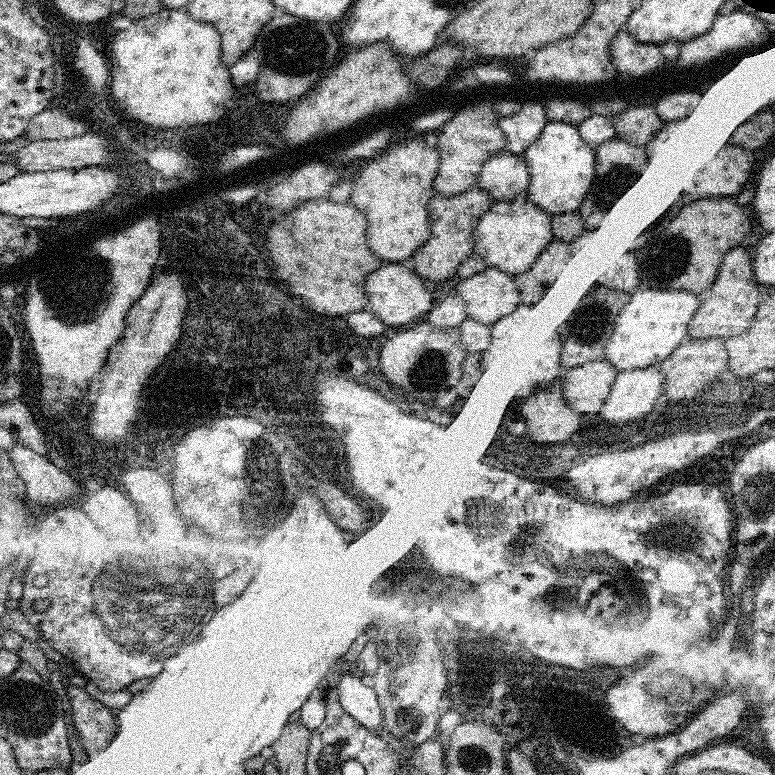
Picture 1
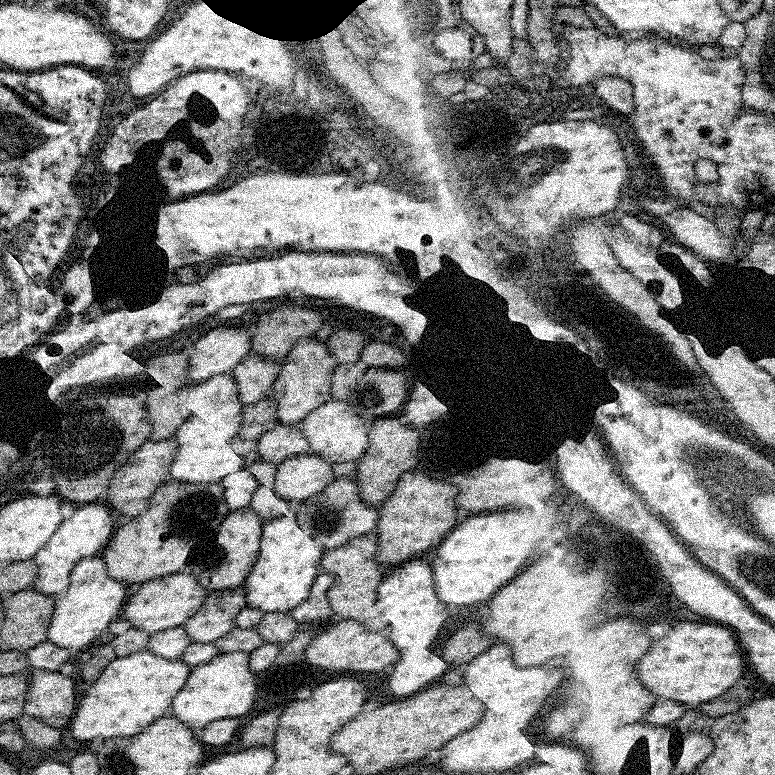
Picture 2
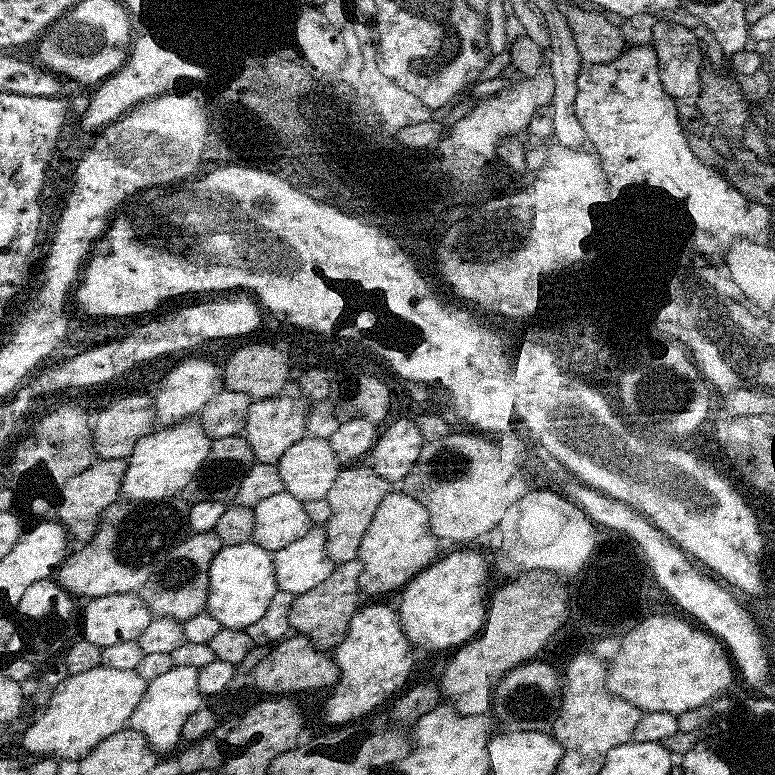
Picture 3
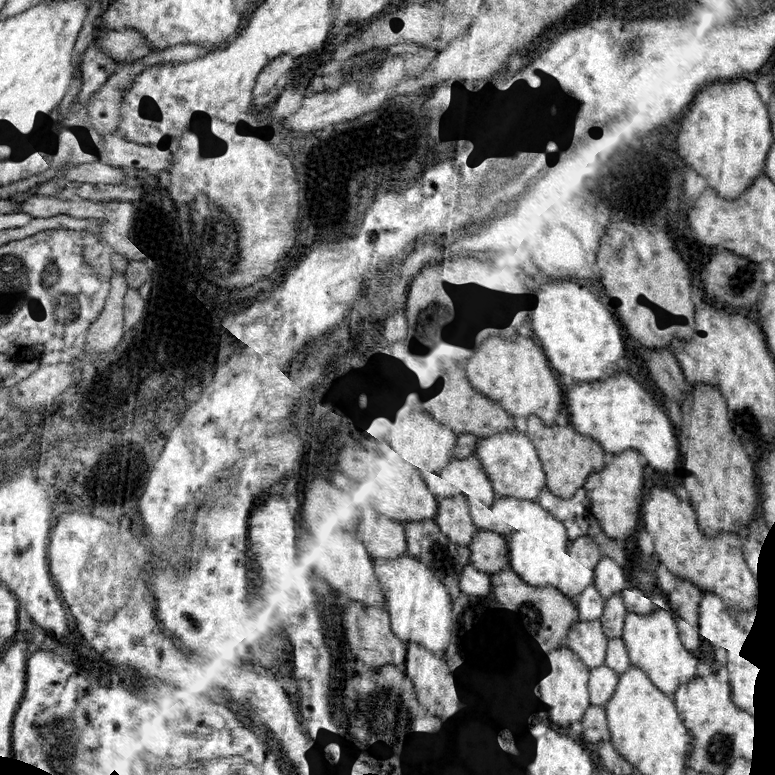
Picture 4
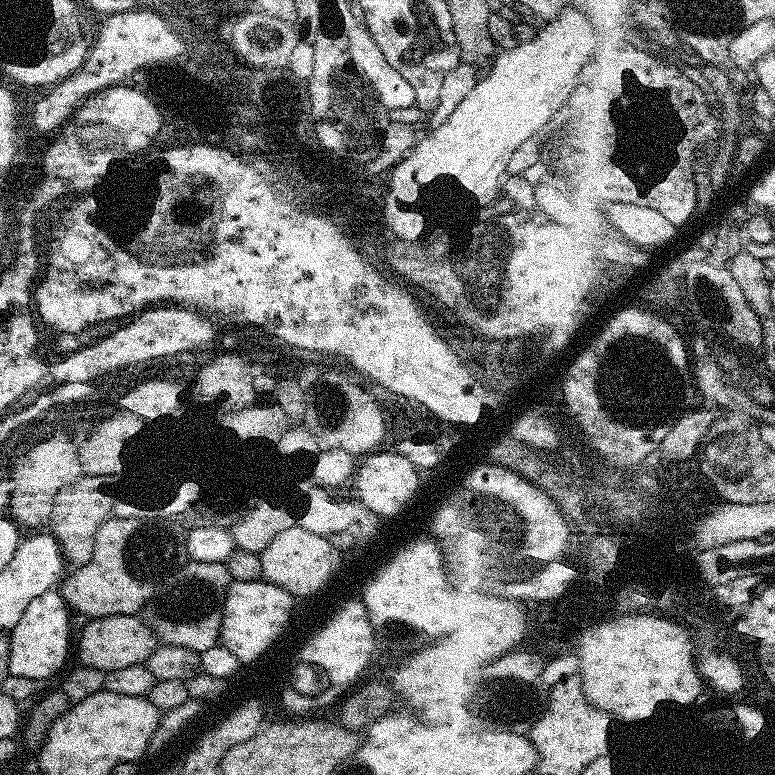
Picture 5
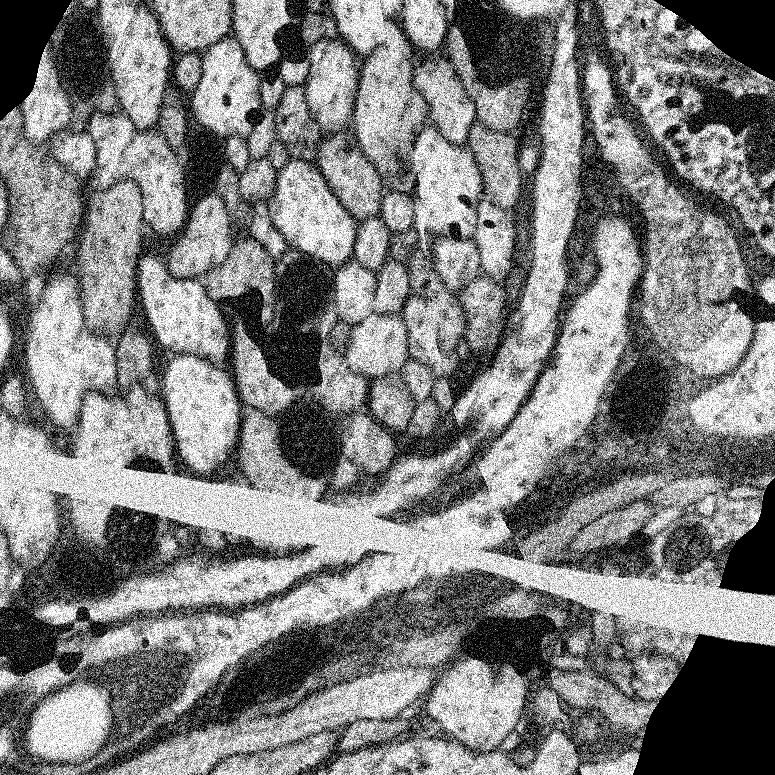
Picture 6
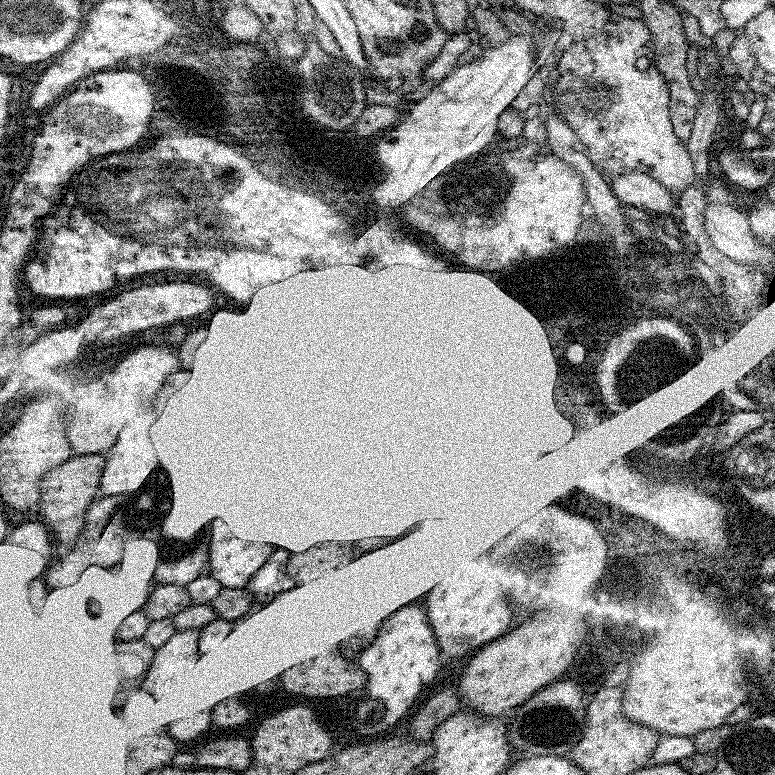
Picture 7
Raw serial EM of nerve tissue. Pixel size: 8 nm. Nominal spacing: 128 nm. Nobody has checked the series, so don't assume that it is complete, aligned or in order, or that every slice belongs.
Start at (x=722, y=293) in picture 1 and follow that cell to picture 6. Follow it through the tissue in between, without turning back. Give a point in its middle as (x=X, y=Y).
(x=453, y=113)

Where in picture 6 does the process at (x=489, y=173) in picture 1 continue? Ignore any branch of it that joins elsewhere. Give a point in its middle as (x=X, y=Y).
(x=303, y=301)

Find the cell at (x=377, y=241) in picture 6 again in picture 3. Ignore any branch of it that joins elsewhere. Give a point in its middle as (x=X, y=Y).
(x=236, y=526)

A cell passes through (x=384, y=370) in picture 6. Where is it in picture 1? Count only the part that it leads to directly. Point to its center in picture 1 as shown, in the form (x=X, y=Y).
(x=488, y=295)

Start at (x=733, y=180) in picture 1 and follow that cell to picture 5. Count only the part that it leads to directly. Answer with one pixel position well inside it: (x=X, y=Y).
(x=108, y=645)

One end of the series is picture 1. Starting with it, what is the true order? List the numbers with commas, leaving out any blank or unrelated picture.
1, 5, 7, 3, 4, 2, 6

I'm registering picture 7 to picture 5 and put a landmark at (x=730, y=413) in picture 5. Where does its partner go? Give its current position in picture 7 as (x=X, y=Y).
(x=757, y=427)

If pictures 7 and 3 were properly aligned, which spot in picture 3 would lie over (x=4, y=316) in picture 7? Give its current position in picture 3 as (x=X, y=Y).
(x=37, y=340)

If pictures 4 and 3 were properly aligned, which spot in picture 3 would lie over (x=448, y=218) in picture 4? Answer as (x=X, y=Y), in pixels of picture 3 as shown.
(x=567, y=417)

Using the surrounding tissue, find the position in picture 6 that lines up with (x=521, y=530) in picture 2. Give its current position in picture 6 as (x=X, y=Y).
(x=206, y=439)

